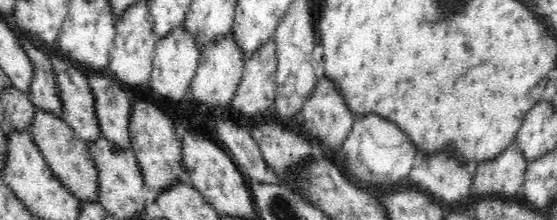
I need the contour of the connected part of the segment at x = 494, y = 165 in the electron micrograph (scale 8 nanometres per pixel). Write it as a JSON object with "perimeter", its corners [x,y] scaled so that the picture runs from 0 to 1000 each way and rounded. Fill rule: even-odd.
{"perimeter":[[[917,655],[885,732],[860,736],[847,773],[847,873],[899,905],[934,900],[948,736],[928,655]]]}

